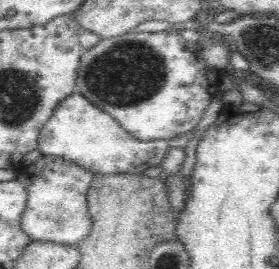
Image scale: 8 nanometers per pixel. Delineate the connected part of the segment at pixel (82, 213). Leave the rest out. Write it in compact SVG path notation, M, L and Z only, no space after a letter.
M40 156L22 174L28 199L20 226L30 242L48 241L76 246L90 233L91 217L87 193L95 173L81 165L52 156Z

